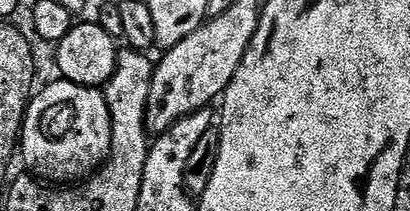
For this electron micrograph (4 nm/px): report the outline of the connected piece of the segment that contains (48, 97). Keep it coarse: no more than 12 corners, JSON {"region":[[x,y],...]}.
{"region":[[39,88],[20,154],[43,182],[78,183],[110,155],[101,88]]}

